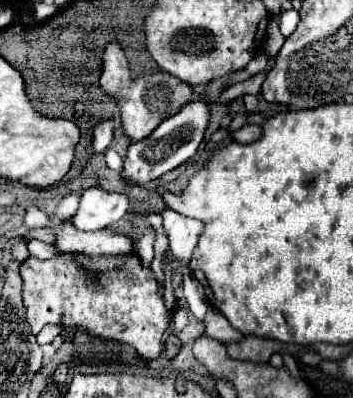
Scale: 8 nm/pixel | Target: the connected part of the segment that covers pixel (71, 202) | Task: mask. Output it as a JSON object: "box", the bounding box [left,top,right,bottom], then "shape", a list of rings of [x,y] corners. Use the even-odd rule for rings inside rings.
{"box":[56,193,80,221],"shape":[[[72,193],[72,195],[64,197],[62,203],[60,203],[58,209],[56,209],[56,217],[58,217],[60,221],[64,221],[66,217],[74,215],[74,211],[78,211],[78,199],[80,199],[78,193]]]}

